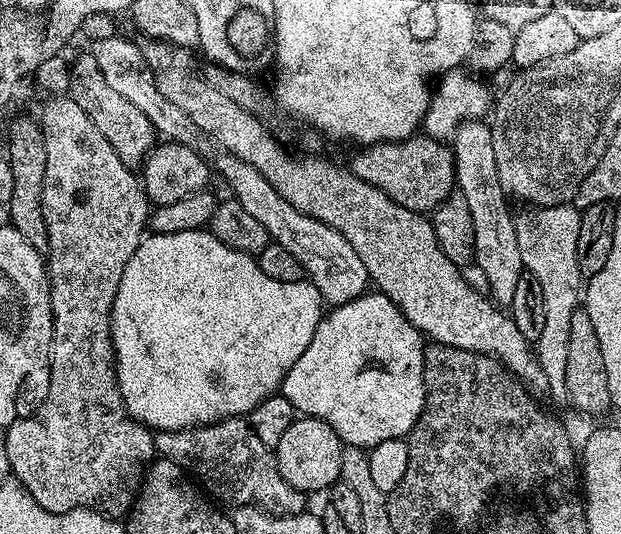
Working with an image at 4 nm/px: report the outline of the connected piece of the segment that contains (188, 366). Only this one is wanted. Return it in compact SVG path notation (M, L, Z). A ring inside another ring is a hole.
M211 230L145 235L122 274L112 307L112 355L128 415L156 432L198 428L231 416L247 417L258 402L277 395L290 366L310 346L325 308L326 301L311 280L278 282L269 278L262 274L255 255L218 242Z

